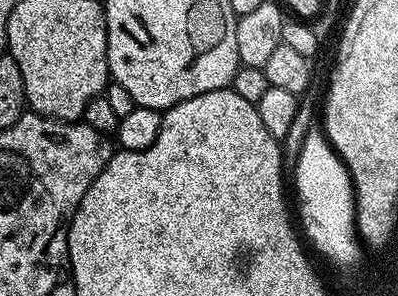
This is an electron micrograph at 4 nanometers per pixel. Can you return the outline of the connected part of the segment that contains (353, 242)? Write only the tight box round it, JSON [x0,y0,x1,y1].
[292,123,363,271]

